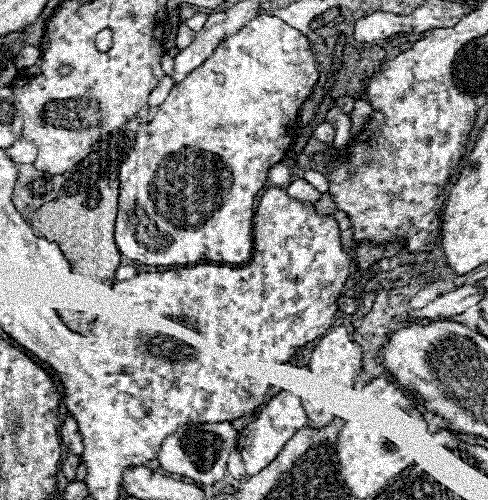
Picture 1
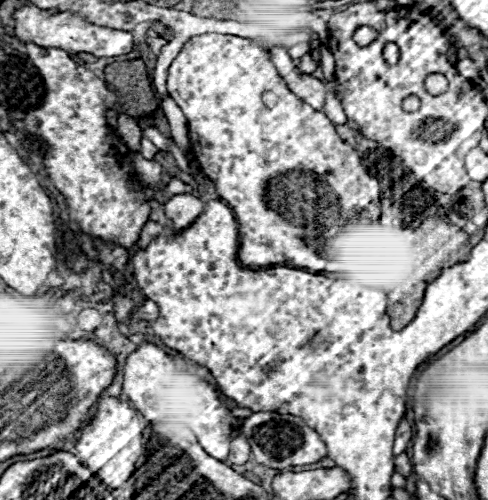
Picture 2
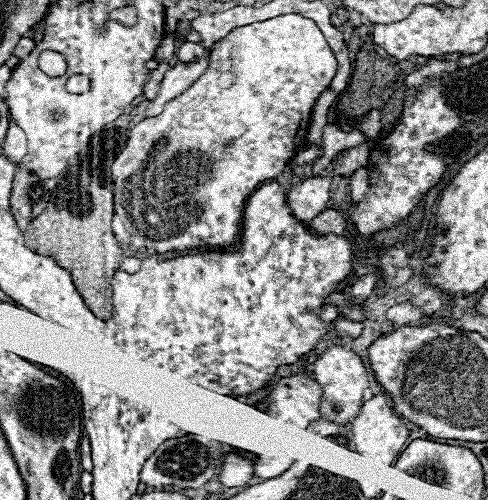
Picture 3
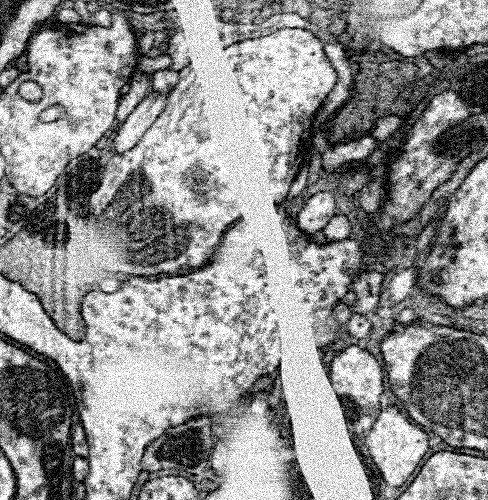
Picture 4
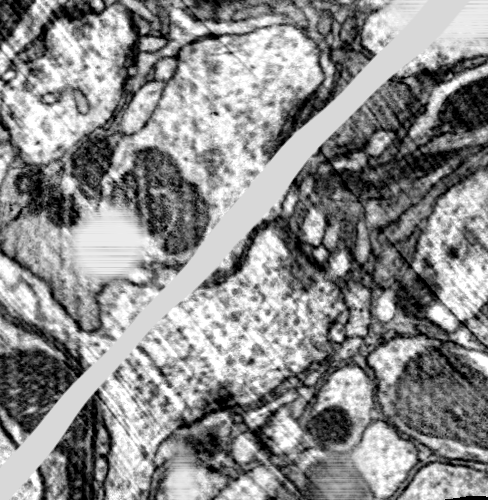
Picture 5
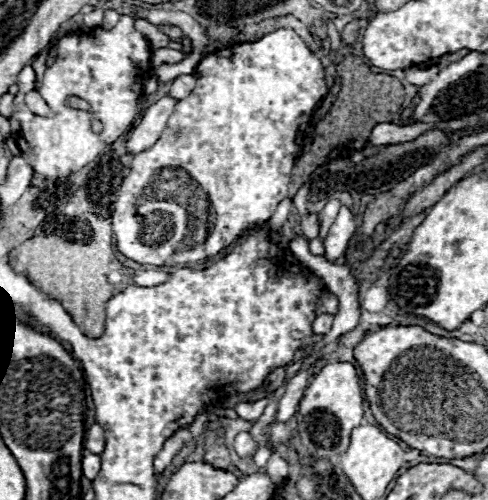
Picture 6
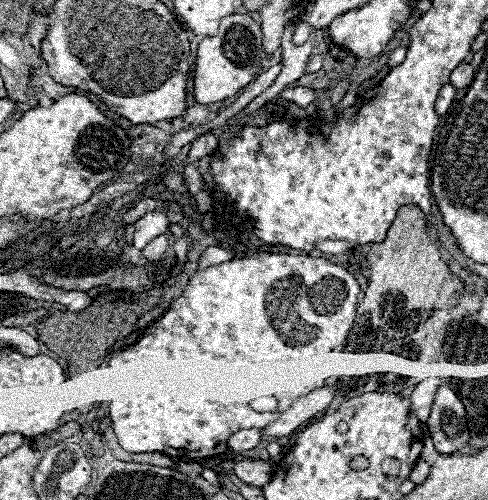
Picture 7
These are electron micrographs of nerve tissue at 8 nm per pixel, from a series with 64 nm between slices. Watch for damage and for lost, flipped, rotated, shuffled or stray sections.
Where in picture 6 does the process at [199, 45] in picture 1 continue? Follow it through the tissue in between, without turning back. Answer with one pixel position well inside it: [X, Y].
[154, 121]

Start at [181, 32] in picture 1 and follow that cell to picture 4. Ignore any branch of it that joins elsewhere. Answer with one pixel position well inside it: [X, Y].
[164, 82]

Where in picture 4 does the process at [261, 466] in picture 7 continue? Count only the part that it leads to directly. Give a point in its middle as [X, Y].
[149, 65]

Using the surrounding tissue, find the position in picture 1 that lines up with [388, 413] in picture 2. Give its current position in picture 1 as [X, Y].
[90, 415]

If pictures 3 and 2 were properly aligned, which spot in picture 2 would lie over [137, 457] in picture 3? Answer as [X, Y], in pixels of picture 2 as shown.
[333, 436]

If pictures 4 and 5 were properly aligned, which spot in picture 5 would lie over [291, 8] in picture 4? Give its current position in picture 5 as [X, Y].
[280, 5]

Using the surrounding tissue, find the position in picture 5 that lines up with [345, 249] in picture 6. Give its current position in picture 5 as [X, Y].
[350, 259]

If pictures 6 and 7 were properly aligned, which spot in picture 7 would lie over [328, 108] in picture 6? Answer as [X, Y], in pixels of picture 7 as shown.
[118, 342]

